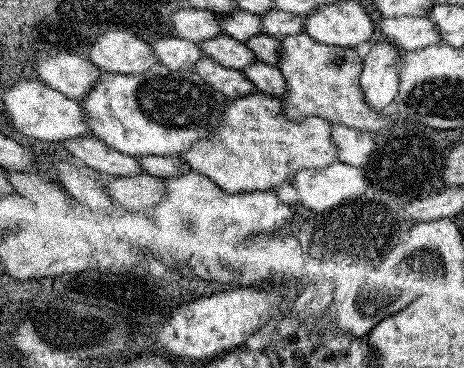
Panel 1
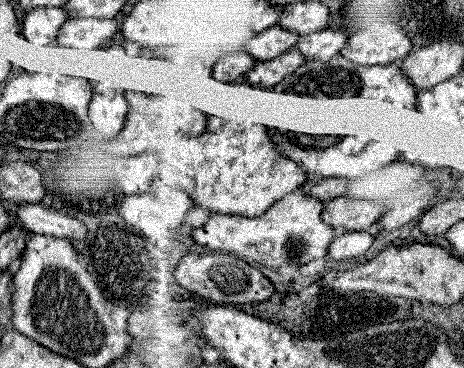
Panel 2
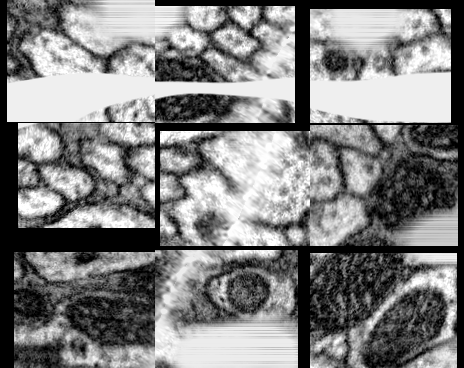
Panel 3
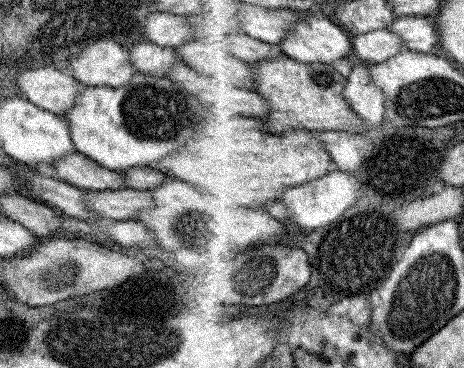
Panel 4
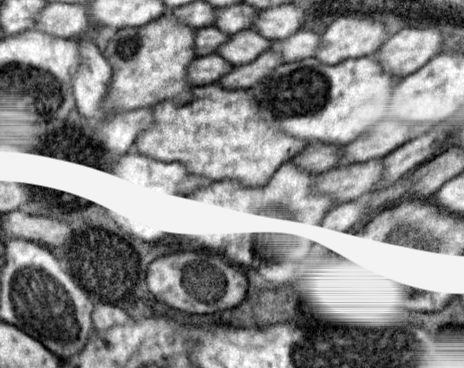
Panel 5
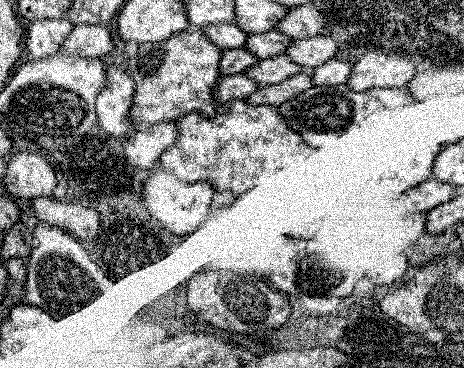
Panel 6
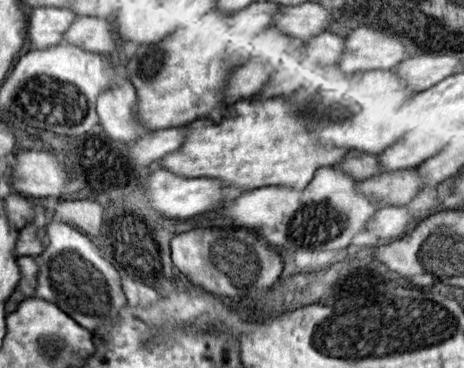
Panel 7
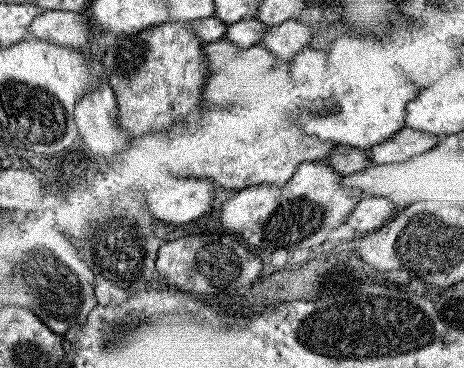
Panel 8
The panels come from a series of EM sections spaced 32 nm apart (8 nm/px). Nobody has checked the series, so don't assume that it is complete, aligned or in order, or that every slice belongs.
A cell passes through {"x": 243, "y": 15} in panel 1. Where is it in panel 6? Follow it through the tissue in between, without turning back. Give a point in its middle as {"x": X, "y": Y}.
{"x": 266, "y": 45}

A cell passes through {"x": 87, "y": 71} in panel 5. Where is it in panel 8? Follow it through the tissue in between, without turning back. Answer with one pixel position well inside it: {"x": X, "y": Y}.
{"x": 98, "y": 122}

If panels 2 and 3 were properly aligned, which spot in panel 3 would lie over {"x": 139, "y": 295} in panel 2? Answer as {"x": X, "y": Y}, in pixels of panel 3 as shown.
{"x": 338, "y": 316}

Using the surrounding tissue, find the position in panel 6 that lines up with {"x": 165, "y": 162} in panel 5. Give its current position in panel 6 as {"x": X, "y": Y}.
{"x": 187, "y": 184}

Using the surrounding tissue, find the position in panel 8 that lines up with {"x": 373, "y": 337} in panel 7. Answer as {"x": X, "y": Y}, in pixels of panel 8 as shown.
{"x": 354, "y": 339}

